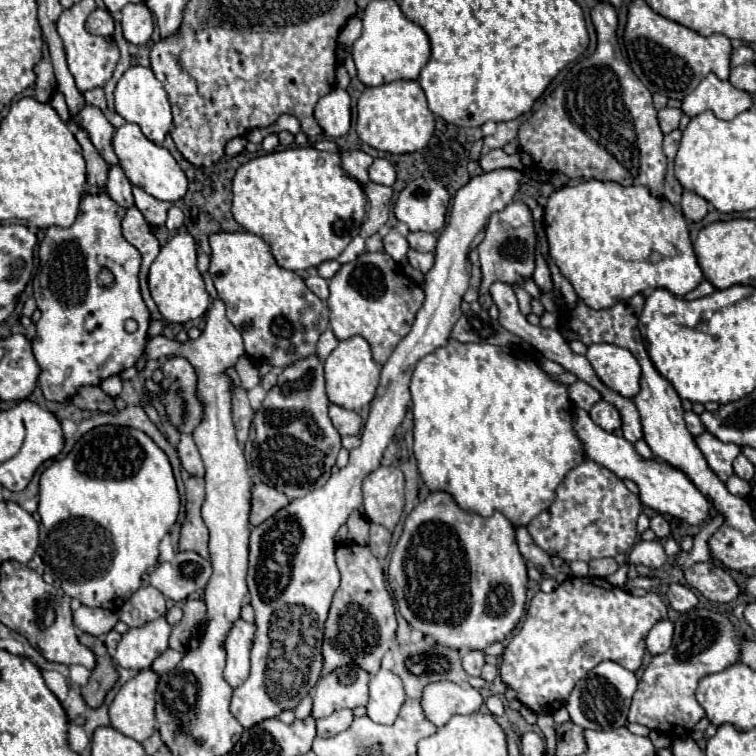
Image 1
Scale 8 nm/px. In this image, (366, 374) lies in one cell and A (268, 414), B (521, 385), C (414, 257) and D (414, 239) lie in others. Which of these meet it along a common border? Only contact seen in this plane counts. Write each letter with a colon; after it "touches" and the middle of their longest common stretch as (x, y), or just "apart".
A: touches (325, 384)
B: apart
C: apart
D: apart

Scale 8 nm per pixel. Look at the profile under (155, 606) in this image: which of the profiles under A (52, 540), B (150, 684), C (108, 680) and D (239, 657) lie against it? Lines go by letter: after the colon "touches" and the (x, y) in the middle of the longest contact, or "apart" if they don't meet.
A: touches (132, 594)
B: apart
C: apart
D: apart

